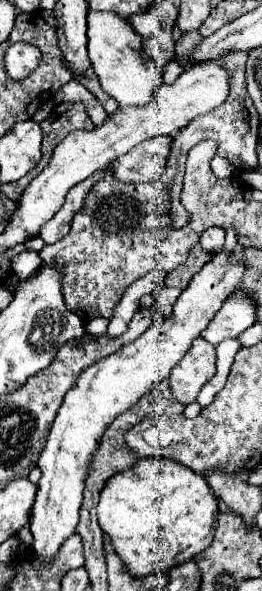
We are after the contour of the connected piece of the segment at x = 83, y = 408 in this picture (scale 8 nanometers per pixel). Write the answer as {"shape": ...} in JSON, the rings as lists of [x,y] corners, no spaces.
{"shape":[[[219,251],[209,263],[203,265],[203,269],[191,279],[189,287],[179,295],[171,317],[155,323],[135,341],[123,345],[117,353],[111,353],[109,357],[103,357],[87,367],[77,377],[77,383],[67,391],[47,435],[45,447],[37,459],[43,475],[39,479],[39,491],[29,527],[33,533],[31,549],[41,563],[53,561],[65,539],[77,529],[87,465],[107,425],[125,409],[135,405],[153,385],[169,377],[171,369],[187,353],[193,339],[201,335],[205,325],[209,325],[209,321],[215,317],[217,309],[221,309],[223,301],[239,287],[243,275],[245,261],[235,261],[235,251]]]}

